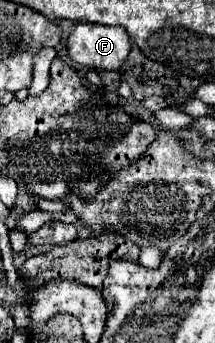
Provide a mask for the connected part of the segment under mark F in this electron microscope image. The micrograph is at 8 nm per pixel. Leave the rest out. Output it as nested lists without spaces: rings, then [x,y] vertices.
[[[77,22],[69,34],[67,50],[69,58],[81,66],[117,70],[131,50],[131,38],[123,26]]]

